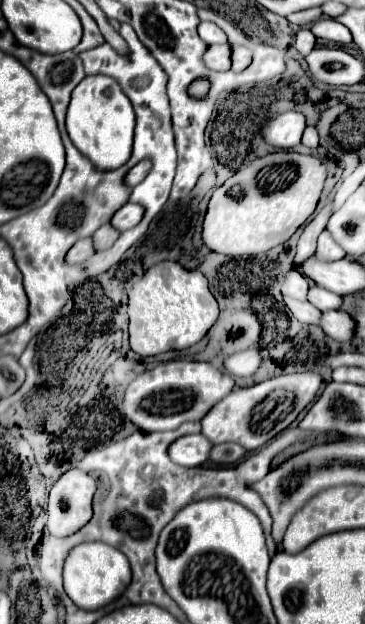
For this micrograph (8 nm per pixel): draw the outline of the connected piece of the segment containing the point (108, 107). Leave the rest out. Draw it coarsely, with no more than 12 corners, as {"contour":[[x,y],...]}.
{"contour":[[85,76],[67,132],[99,170],[123,166],[135,112],[117,80]]}

